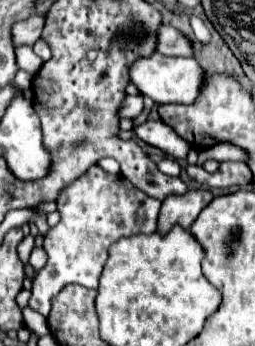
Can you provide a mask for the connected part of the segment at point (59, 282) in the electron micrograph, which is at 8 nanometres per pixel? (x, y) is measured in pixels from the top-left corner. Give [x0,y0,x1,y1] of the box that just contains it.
[30,165,160,315]

